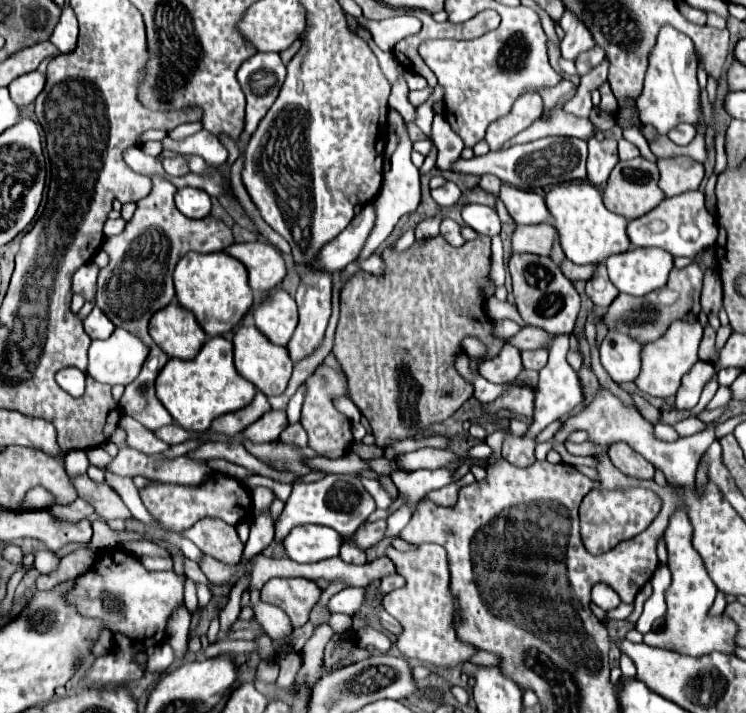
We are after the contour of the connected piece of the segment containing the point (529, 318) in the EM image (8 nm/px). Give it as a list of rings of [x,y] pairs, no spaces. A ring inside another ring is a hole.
[[[512,253],[508,259],[508,269],[512,275],[516,307],[524,323],[542,327],[552,335],[572,333],[580,311],[580,295],[574,289],[572,281],[566,279],[564,273],[554,265],[554,261],[550,257],[530,253]]]

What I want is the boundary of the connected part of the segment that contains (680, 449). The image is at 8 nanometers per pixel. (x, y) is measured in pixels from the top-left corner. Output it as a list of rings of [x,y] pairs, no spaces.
[[[600,387],[598,393],[594,395],[594,399],[580,413],[568,417],[562,423],[562,429],[552,439],[536,445],[536,453],[534,453],[536,459],[544,461],[546,455],[554,449],[556,443],[566,441],[570,433],[580,431],[580,429],[588,431],[592,443],[600,443],[600,445],[610,445],[610,443],[618,443],[618,441],[628,443],[634,451],[638,451],[644,459],[648,459],[656,469],[660,469],[666,475],[666,481],[670,485],[674,485],[676,489],[692,489],[694,487],[698,455],[702,455],[702,451],[706,451],[706,447],[714,441],[714,431],[712,429],[704,429],[704,431],[700,431],[696,435],[690,435],[690,437],[680,437],[672,443],[656,439],[652,423],[648,423],[634,407],[622,403],[622,399],[618,399],[608,387]]]

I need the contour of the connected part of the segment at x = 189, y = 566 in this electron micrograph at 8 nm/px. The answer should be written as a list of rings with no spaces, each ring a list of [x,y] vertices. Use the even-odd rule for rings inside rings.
[[[184,557],[182,563],[184,563],[184,575],[186,575],[188,579],[192,579],[192,581],[196,581],[196,583],[204,583],[204,585],[208,585],[208,579],[202,575],[200,567],[198,567],[194,561],[190,561],[188,557]]]

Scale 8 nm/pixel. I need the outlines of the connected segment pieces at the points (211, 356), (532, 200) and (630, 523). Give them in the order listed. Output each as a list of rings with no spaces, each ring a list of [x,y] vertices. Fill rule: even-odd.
[[[210,337],[194,359],[174,357],[166,363],[156,379],[156,395],[180,427],[204,433],[216,417],[246,407],[256,395],[256,387],[236,371],[232,341],[226,337]]]
[[[502,185],[500,199],[504,201],[508,213],[518,225],[538,225],[550,223],[552,215],[544,203],[544,197],[532,191],[522,191],[512,185]]]
[[[594,489],[580,505],[580,533],[586,549],[592,553],[602,553],[616,547],[620,541],[630,539],[644,531],[660,511],[660,499],[646,489],[616,489],[604,491]]]

